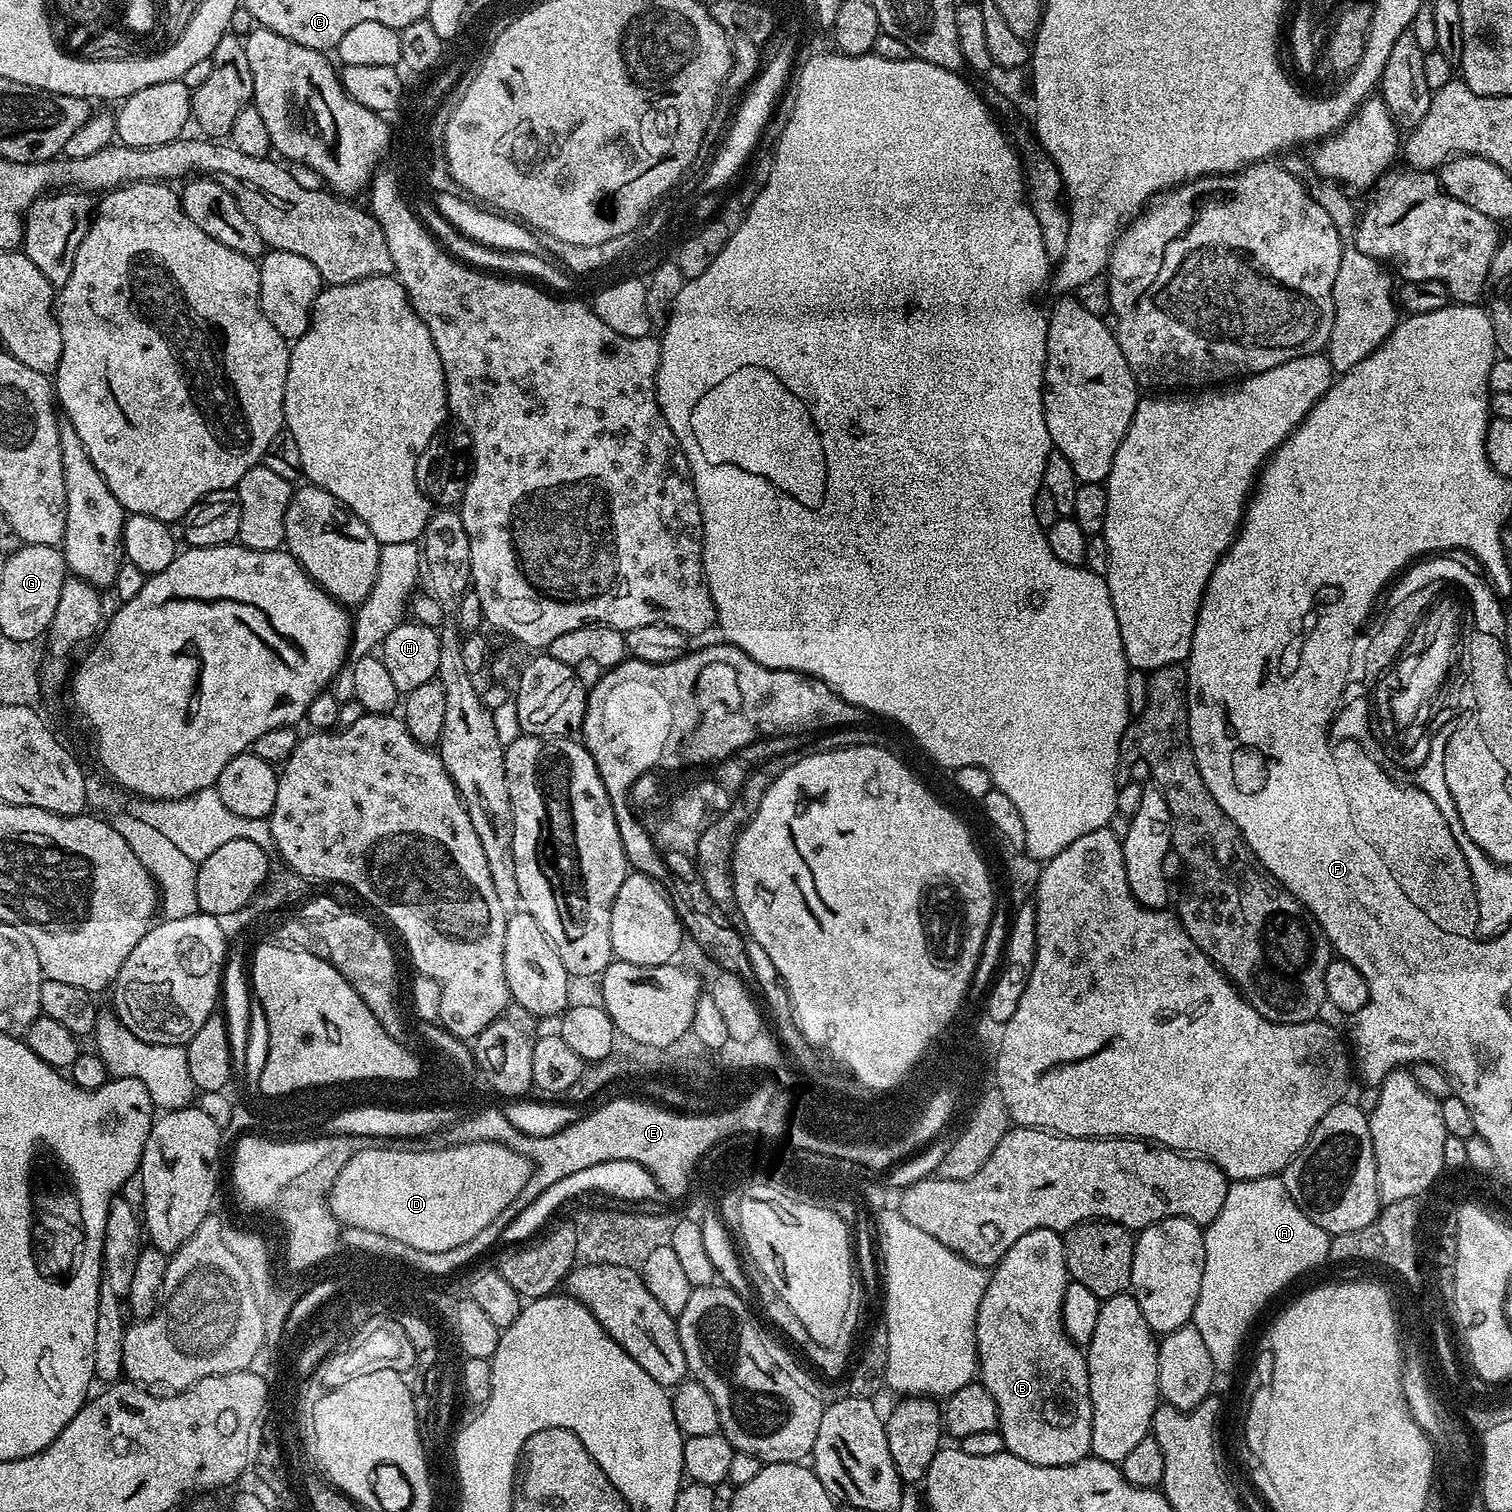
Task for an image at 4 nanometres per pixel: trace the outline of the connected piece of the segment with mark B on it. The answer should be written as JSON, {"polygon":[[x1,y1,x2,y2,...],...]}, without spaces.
{"polygon":[[1039,1228,1030,1230,1030,1234,1022,1234,1010,1250,991,1269,986,1286,986,1294,982,1294,982,1302,978,1306,976,1319,976,1359,978,1361,978,1380,986,1390,990,1390,990,1398,1000,1411,1000,1437,1004,1440,1007,1451,1013,1452,1018,1458,1030,1462,1034,1466,1066,1466,1085,1459,1092,1451,1092,1399,1088,1389,1088,1358,1085,1349,1075,1344,1064,1332,1062,1322,1062,1302,1068,1289,1070,1277,1066,1258,1064,1257,1064,1237,1054,1230]]}

